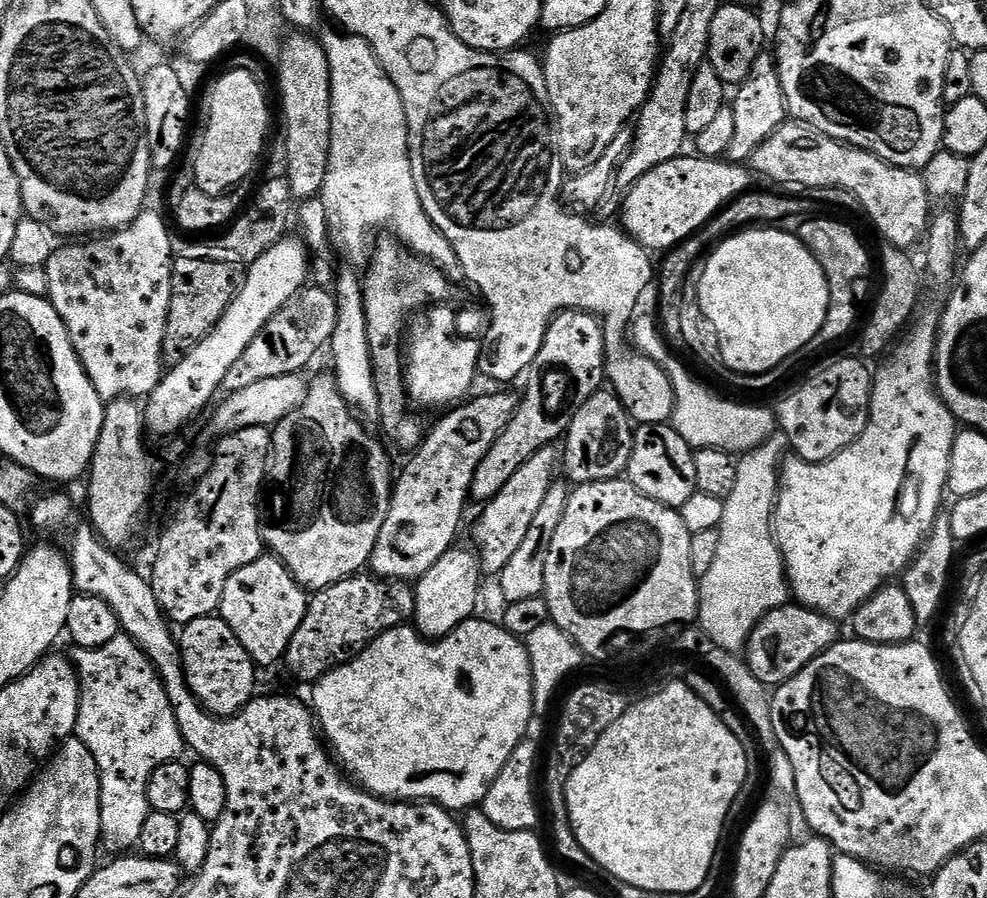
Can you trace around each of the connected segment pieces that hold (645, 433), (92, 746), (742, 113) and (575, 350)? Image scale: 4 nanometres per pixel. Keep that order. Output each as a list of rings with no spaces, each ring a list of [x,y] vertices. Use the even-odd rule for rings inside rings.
[[[671,423],[641,424],[635,429],[632,437],[632,453],[626,479],[646,498],[662,502],[667,508],[679,510],[686,498],[696,491],[694,478],[694,450],[674,431]]]
[[[121,634],[104,647],[73,647],[71,651],[68,656],[76,667],[80,682],[79,712],[74,736],[91,751],[98,766],[101,843],[104,850],[112,852],[110,854],[124,854],[139,843],[142,825],[151,812],[148,798],[150,774],[158,766],[177,761],[181,757],[179,755],[185,753],[186,745],[178,730],[173,707],[170,706],[170,700],[157,678],[153,664],[133,640]]]
[[[761,52],[754,60],[743,83],[738,87],[734,102],[731,103],[734,114],[734,135],[725,154],[729,163],[745,163],[778,125],[785,123],[787,108],[782,94],[780,75],[777,73],[775,57],[768,52]]]
[[[560,310],[553,316],[552,321],[547,321],[538,354],[526,373],[524,393],[519,393],[515,414],[498,434],[494,446],[486,450],[486,458],[478,462],[478,470],[474,470],[470,489],[473,501],[487,502],[497,496],[529,458],[567,433],[574,414],[605,387],[604,325],[588,312]]]

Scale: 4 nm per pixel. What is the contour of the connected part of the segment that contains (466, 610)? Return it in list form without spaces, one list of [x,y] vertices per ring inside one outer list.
[[[454,546],[426,574],[415,581],[416,610],[414,613],[414,627],[425,640],[441,640],[458,625],[477,615],[476,603],[480,600],[480,580],[482,573],[477,557],[461,546]]]

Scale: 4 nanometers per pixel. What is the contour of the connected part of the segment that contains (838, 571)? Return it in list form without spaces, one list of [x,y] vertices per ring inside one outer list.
[[[932,308],[922,312],[915,317],[911,327],[903,333],[899,343],[891,349],[890,355],[883,361],[885,364],[881,366],[880,373],[877,376],[875,373],[874,379],[871,381],[868,421],[860,437],[850,446],[846,446],[846,450],[834,454],[834,458],[829,460],[812,464],[808,460],[802,460],[799,456],[792,454],[780,466],[780,490],[776,493],[776,508],[772,512],[772,537],[780,548],[780,556],[784,559],[784,575],[788,581],[791,595],[794,597],[795,603],[802,604],[805,608],[813,608],[814,611],[837,622],[847,621],[862,602],[869,600],[879,588],[883,588],[893,578],[899,577],[904,569],[911,564],[912,557],[920,551],[921,544],[928,537],[928,533],[932,531],[933,520],[941,511],[940,499],[946,496],[948,455],[952,453],[952,444],[956,440],[958,421],[946,405],[940,401],[940,395],[934,387],[936,334],[940,331],[941,313],[937,309],[935,312]]]

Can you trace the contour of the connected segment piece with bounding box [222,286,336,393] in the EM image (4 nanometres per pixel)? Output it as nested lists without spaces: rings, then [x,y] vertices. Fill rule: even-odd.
[[[305,286],[295,296],[290,297],[286,306],[282,306],[282,310],[278,310],[278,314],[274,314],[274,318],[270,318],[266,326],[262,326],[250,346],[242,350],[238,362],[234,362],[234,366],[230,366],[226,373],[222,385],[225,393],[237,392],[254,382],[262,382],[262,378],[303,373],[303,368],[319,354],[320,347],[323,344],[325,347],[331,341],[336,325],[335,295],[329,289],[327,292],[324,288],[312,287]]]

